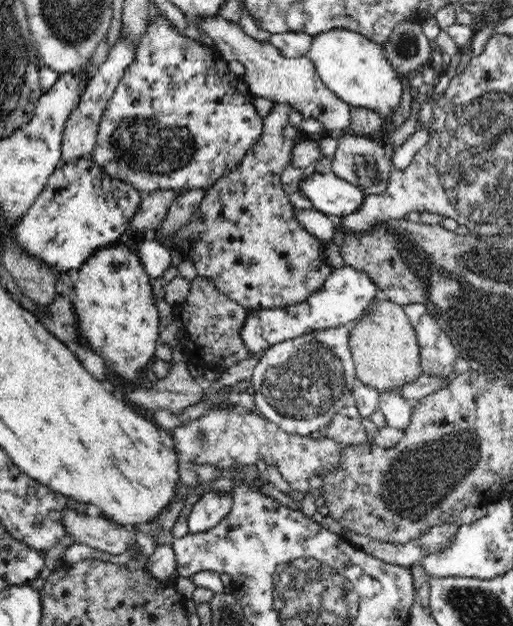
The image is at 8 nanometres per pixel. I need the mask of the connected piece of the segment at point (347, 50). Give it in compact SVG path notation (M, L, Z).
M334 28L312 36L308 57L326 88L351 108L369 108L375 110L382 120L392 120L400 106L406 84L386 58L381 44L368 40L354 30Z

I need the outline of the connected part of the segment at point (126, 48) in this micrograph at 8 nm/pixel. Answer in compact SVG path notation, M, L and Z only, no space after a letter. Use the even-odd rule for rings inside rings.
M120 35L118 41L109 48L106 61L98 66L96 74L88 80L85 91L79 96L79 104L66 121L61 140L61 161L66 164L73 163L80 157L90 156L95 148L98 126L106 104L112 98L124 71L135 59L136 44L125 42L126 37Z

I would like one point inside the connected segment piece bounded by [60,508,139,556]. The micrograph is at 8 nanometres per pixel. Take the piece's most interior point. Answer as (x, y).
(99, 533)

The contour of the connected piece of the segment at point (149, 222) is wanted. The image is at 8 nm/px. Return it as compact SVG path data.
M156 190L155 193L143 195L138 211L133 215L130 229L140 233L158 230L179 194L174 190Z

